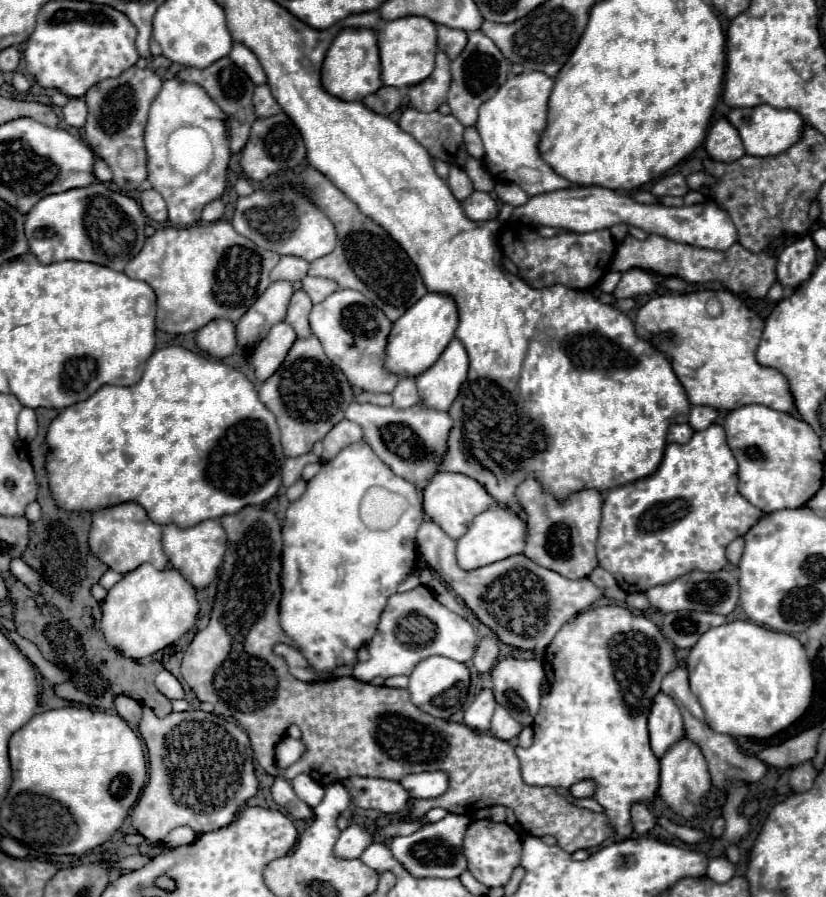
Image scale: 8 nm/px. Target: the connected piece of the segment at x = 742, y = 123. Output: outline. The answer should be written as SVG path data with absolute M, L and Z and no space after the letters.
M757 105L751 109L731 109L727 115L727 121L739 131L745 153L759 155L759 157L777 155L777 153L783 153L785 149L789 149L799 139L801 129L805 125L803 119L795 111L779 111L769 105Z

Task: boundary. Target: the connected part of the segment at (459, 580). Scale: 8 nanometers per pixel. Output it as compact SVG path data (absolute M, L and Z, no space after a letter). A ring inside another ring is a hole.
M423 521L419 527L417 547L427 565L465 601L481 625L489 627L505 645L533 651L537 661L543 661L543 653L561 625L567 625L573 617L591 609L593 603L603 597L601 589L597 589L589 579L565 579L563 575L529 561L523 553L473 571L461 571L455 561L455 541L433 521Z

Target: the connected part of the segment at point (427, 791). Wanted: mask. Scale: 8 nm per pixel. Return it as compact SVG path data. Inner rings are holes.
M441 771L435 773L411 773L401 779L401 785L413 799L431 799L447 791L447 777Z

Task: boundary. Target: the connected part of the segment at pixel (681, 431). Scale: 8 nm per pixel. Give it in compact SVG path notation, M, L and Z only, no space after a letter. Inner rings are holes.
M675 423L669 427L667 441L669 443L687 443L691 435L693 435L693 429L689 423Z

